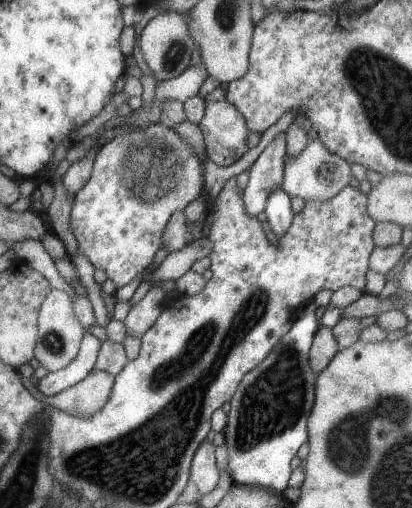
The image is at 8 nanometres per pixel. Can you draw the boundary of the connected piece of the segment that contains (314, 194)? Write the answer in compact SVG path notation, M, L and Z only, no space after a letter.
M319 138L308 141L300 153L284 155L284 175L282 188L292 197L308 199L332 199L342 187L350 184L352 179L351 165L326 147Z

